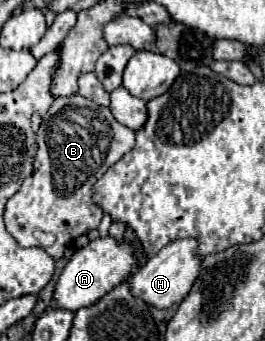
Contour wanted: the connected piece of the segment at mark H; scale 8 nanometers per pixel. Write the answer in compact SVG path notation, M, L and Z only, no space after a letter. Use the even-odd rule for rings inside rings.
M178 239L162 247L154 257L146 261L144 267L140 267L128 281L132 293L140 299L144 299L148 305L156 305L160 309L168 309L172 305L178 305L188 295L188 289L192 289L192 281L196 281L196 273L200 273L200 255L196 253L198 241Z

